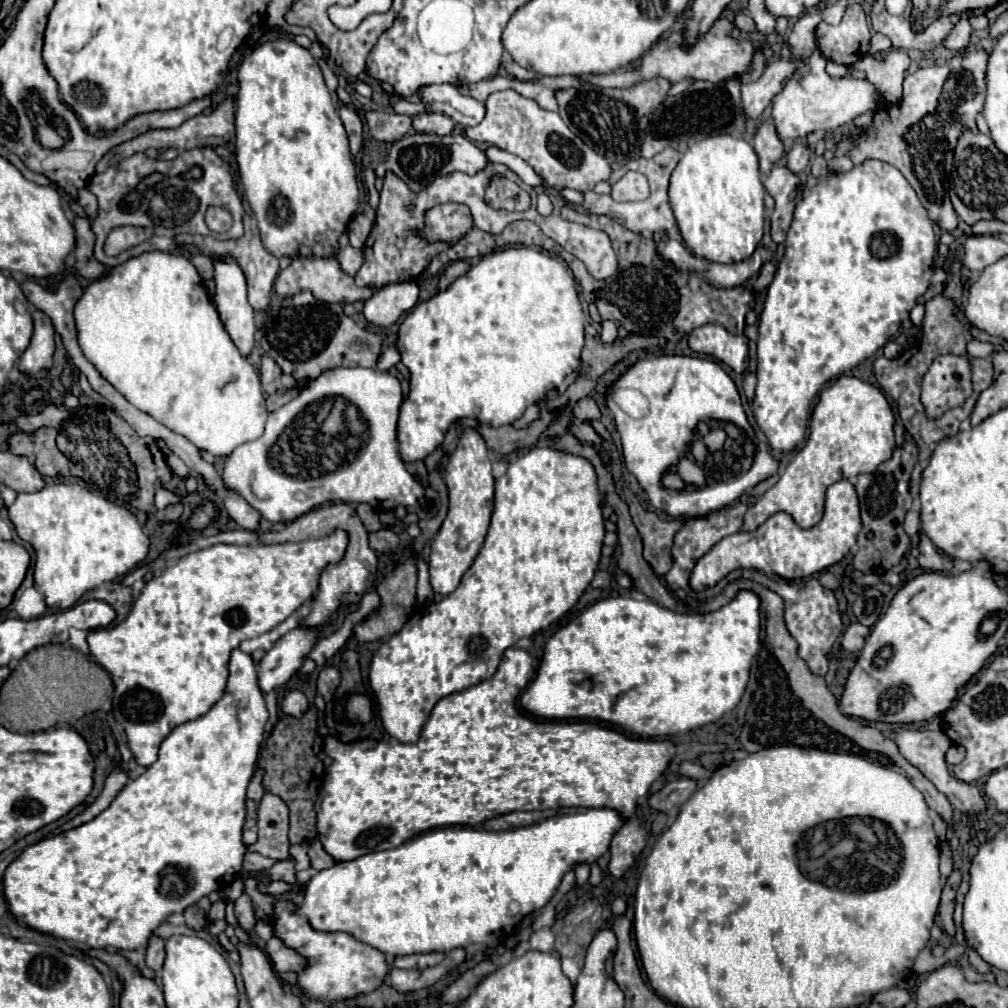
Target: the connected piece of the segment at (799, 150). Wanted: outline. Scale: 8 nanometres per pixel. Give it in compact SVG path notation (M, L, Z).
M795 142L791 146L791 150L787 152L787 168L795 174L801 174L807 168L809 158L811 158L811 150L807 148L807 144L805 142Z

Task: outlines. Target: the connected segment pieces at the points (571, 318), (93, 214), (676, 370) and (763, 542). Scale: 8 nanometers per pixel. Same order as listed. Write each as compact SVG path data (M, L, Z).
M522 245L507 247L483 256L479 260L479 264L475 264L467 274L459 276L447 290L437 292L433 298L417 304L407 314L407 318L401 322L399 334L397 334L397 350L401 354L401 362L409 368L409 374L411 374L411 390L409 390L409 396L403 402L401 414L399 414L399 454L405 462L425 460L443 442L449 424L459 420L459 418L475 418L475 420L489 424L489 426L511 424L513 420L517 420L525 412L527 406L545 398L581 364L585 318L583 318L583 310L581 310L581 302L579 302L575 286L577 286L575 278L567 272L567 268L561 262L557 262L555 258L551 258L549 254L543 254L541 250Z
M79 188L77 190L77 202L79 202L79 206L85 210L85 214L91 220L97 218L97 198L87 188Z
M693 356L641 358L615 380L607 391L605 404L621 436L627 470L637 478L641 488L647 492L651 506L665 510L671 516L705 516L707 512L729 506L735 500L739 500L743 492L751 490L757 482L769 478L779 468L777 460L767 452L767 448L763 448L763 460L753 460L753 466L745 464L739 474L725 478L723 482L703 488L693 486L685 490L671 490L661 484L663 474L673 464L677 464L677 460L685 454L693 438L693 430L700 421L715 419L731 422L743 428L747 432L747 437L755 439L755 432L749 426L747 416L743 412L737 386L729 378L729 374L709 358Z
M841 480L827 488L825 516L817 526L803 530L795 524L795 520L787 512L777 512L757 530L737 532L717 542L695 564L689 584L695 592L701 592L709 586L715 586L721 578L725 578L729 572L737 568L755 568L765 574L777 574L787 580L805 578L833 566L843 556L847 556L851 546L855 544L859 530L861 530L861 518L859 518L857 492L849 480Z

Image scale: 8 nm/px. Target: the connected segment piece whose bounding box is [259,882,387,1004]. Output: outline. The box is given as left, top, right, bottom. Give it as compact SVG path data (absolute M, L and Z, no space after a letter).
M269 882L267 886L259 884L259 890L265 894L273 894L277 898L277 904L275 904L277 920L273 922L275 936L281 938L289 948L297 950L299 954L303 954L309 960L309 968L299 974L299 986L303 988L303 992L307 992L309 996L313 996L321 1002L331 1004L335 1000L345 1000L349 996L371 992L385 982L385 972L387 972L385 954L355 940L353 936L349 936L345 932L317 932L317 930L313 930L309 926L307 918L295 914L295 906L291 902L281 900L281 894L291 890L291 884Z

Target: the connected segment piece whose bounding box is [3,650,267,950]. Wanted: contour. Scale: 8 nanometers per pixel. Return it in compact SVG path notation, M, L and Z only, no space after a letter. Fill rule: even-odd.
M233 650L231 662L229 662L229 680L227 680L227 688L225 688L223 698L201 718L173 728L173 732L163 740L163 744L159 748L159 760L155 764L151 764L145 774L127 782L127 786L113 800L113 804L105 812L101 812L97 818L93 818L91 822L77 826L69 832L63 832L59 836L45 838L33 846L27 846L7 866L3 886L5 886L5 896L9 900L9 910L15 914L15 918L39 932L53 934L57 938L73 940L79 944L89 944L91 948L113 946L117 950L137 950L137 948L147 948L147 942L149 942L149 936L153 934L153 930L159 924L163 924L171 914L183 914L191 904L209 896L211 890L221 890L225 884L235 880L241 874L243 856L247 852L247 846L243 842L243 824L245 824L245 816L247 816L247 810L245 810L247 796L245 794L247 794L249 780L255 772L259 752L261 752L265 722L267 722L267 706L265 706L265 698L263 698L263 692L257 682L257 670L255 670L253 658L241 650Z

